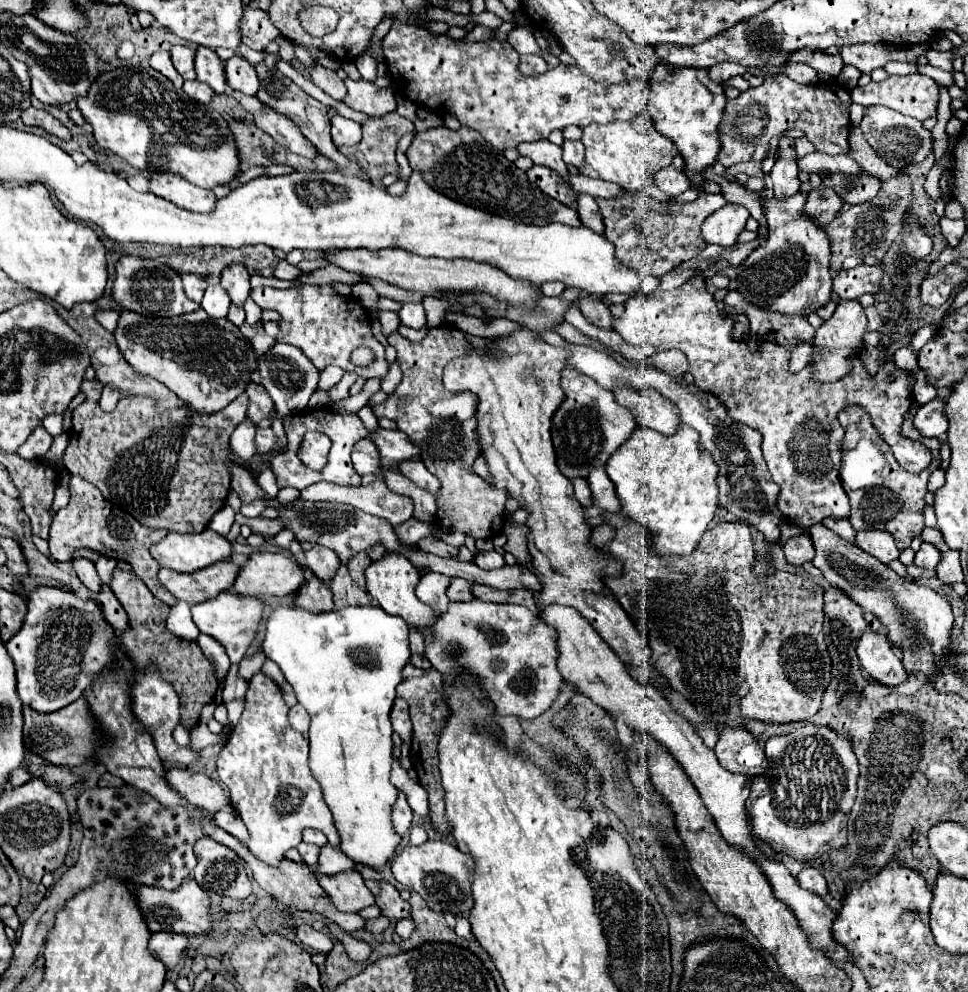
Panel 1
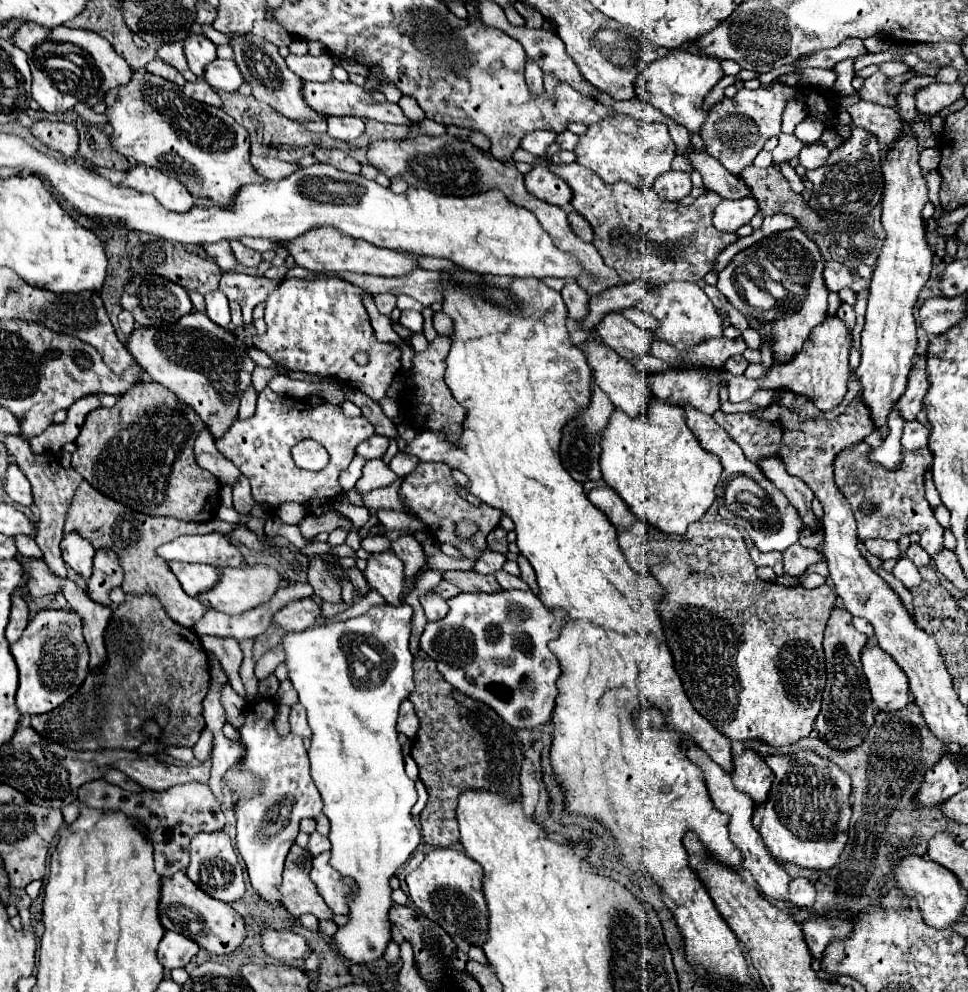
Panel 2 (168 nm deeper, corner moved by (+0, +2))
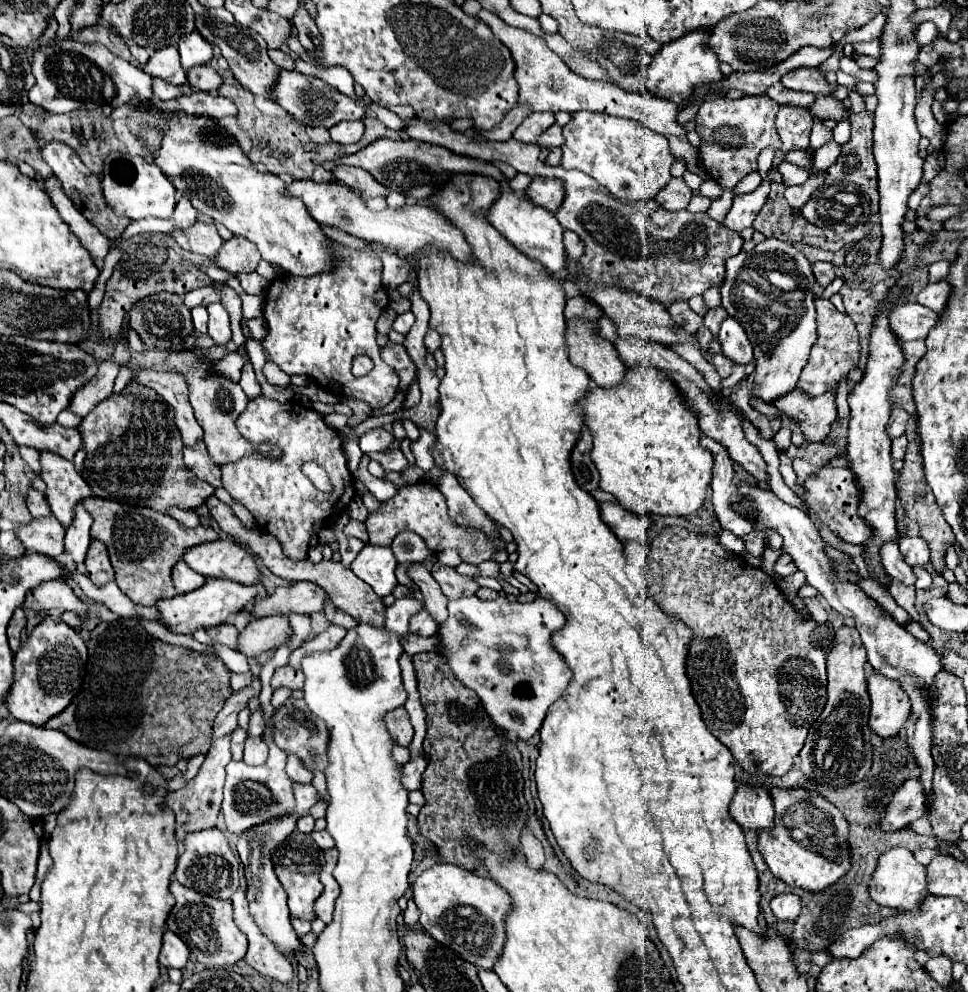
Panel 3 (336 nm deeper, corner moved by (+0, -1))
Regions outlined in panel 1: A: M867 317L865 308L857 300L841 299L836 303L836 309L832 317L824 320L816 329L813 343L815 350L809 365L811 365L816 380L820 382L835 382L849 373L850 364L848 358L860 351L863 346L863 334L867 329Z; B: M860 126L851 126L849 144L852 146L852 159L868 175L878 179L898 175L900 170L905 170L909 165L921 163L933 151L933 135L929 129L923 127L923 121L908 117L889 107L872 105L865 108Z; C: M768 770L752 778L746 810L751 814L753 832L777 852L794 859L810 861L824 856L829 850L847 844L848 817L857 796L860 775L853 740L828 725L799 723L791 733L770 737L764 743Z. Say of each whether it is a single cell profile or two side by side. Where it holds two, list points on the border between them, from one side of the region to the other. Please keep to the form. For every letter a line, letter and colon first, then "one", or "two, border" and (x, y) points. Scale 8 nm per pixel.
A: one
B: two, border (860, 126), (859, 128), (867, 144), (884, 162), (898, 171)
C: one

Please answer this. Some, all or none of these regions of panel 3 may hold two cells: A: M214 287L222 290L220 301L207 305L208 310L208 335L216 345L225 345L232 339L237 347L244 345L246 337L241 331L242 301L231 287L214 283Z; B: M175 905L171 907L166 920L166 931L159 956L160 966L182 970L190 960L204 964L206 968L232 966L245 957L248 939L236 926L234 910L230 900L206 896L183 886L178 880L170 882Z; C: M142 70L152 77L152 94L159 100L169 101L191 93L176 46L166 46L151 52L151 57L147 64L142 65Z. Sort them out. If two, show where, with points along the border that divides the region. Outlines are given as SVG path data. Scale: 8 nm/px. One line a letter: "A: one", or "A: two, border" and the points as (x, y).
A: two, border (220, 300), (229, 317), (232, 338)
B: two, border (166, 929), (172, 931), (185, 944), (189, 949), (191, 959)
C: two, border (152, 77), (161, 77), (171, 83), (188, 85)

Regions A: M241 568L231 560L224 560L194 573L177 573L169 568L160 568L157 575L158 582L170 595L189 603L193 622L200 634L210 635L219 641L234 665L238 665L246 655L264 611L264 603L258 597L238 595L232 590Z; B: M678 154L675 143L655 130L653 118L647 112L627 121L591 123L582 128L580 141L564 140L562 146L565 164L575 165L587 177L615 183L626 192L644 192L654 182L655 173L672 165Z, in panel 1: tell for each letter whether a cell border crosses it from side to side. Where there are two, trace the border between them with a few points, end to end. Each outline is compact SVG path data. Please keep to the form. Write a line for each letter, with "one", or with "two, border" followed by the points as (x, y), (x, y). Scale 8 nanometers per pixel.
A: two, border (232, 591), (222, 591), (210, 598), (189, 605)
B: two, border (579, 142), (584, 147), (584, 161), (579, 168)

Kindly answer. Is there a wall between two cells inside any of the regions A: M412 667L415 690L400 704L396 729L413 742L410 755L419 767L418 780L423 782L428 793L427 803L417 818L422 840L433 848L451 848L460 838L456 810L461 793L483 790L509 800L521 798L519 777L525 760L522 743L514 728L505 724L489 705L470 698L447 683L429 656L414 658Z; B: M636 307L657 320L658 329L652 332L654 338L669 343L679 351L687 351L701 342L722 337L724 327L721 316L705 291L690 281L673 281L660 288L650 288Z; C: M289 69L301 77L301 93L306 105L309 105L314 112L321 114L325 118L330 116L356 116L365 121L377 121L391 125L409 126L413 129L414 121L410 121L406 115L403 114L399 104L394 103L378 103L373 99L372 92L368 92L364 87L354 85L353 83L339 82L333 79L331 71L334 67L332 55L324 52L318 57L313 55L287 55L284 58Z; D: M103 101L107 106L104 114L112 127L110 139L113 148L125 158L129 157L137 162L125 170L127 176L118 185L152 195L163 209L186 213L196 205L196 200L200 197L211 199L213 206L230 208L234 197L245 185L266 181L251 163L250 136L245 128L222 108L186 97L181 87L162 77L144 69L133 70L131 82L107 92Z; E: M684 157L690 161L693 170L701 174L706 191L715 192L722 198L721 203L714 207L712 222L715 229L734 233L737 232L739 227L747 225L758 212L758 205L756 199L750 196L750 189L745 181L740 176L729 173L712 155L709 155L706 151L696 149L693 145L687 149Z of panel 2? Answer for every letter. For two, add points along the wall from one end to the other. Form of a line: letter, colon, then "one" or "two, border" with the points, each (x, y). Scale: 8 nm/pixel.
A: two, border (408, 698), (419, 722), (413, 742)
B: one
C: two, border (331, 77), (329, 80), (323, 81), (302, 80)
D: two, border (137, 164), (158, 168), (172, 178), (176, 178), (195, 200)
E: two, border (749, 196), (735, 199), (722, 200)

